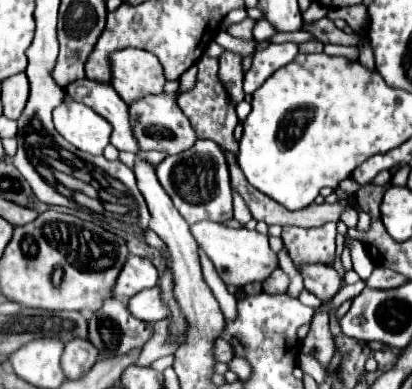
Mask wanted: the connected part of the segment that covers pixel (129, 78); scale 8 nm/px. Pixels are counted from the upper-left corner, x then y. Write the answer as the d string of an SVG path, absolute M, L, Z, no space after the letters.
M119 50L117 54L113 54L111 86L127 104L133 104L151 94L163 94L163 66L157 56L147 50Z

